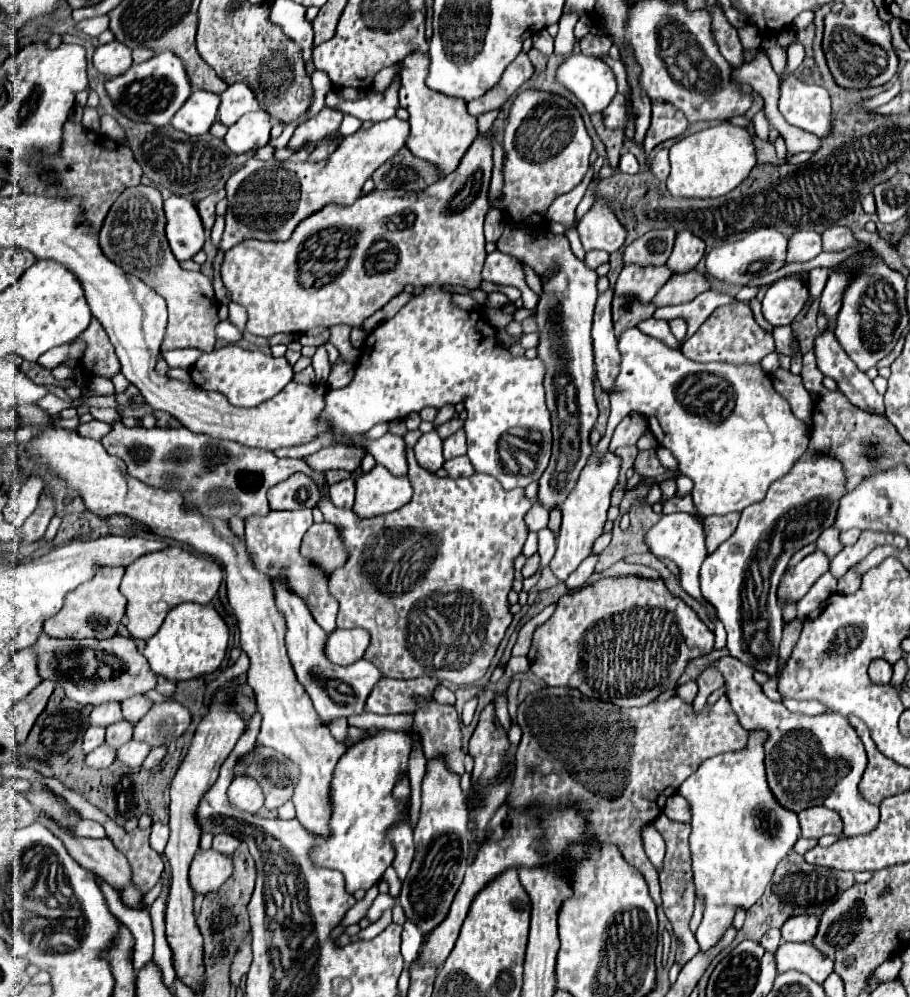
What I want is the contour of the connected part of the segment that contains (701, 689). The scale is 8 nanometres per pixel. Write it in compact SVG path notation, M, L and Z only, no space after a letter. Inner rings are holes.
M715 668L706 669L698 678L698 693L693 701L696 712L701 711L709 695L724 685L722 674Z

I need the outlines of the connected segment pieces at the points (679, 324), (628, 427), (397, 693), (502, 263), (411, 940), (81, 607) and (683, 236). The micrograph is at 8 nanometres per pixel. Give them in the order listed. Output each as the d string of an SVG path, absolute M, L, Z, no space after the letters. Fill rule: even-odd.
M676 318L669 321L669 326L672 334L676 337L678 341L682 341L686 337L687 324L681 318Z
M630 413L628 417L624 417L624 421L616 427L614 437L610 441L609 451L615 452L616 447L620 445L636 445L636 441L642 437L642 433L648 429L646 421L642 415L638 413Z
M416 677L416 679L380 679L374 691L366 701L366 709L370 713L414 713L416 697L430 699L434 689L440 685L436 677Z
M488 255L484 263L484 281L500 283L500 285L512 285L522 291L522 299L534 295L534 291L526 285L526 275L522 263L512 255Z
M406 921L402 931L402 957L406 961L406 967L418 957L420 949L422 949L422 933L412 921Z
M104 567L88 583L82 583L72 595L66 595L62 611L44 623L44 633L54 639L110 639L118 633L118 623L124 619L126 597L118 591L124 567Z
M680 231L676 235L676 245L666 265L674 273L684 273L694 269L702 257L704 257L704 241L692 235L692 231Z

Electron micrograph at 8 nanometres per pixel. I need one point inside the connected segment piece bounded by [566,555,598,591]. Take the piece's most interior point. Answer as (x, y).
(578, 579)

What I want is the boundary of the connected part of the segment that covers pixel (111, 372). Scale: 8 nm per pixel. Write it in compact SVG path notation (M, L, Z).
M92 319L90 327L80 335L80 339L84 339L88 345L86 353L82 357L82 367L84 367L86 379L90 379L94 375L112 379L120 371L120 363L118 363L114 347L112 347L106 331L102 329L102 325L96 319Z

